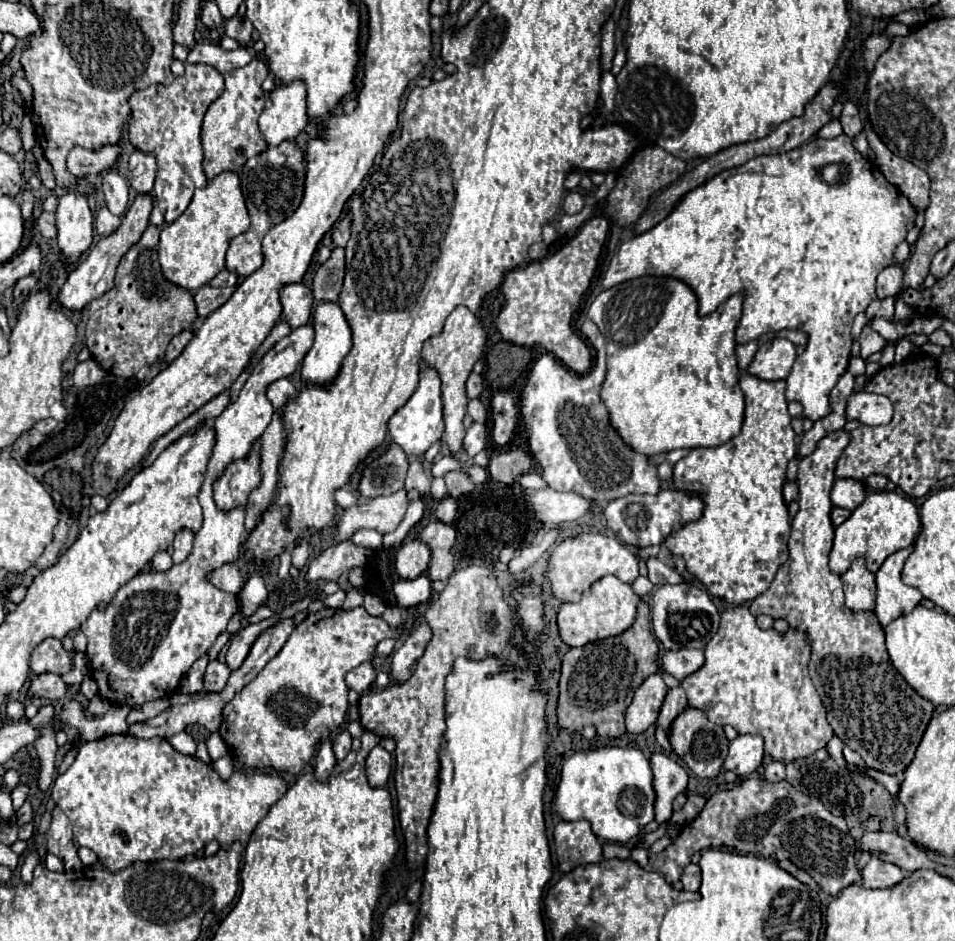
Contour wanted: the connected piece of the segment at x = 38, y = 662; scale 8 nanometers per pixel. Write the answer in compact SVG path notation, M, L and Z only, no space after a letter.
M45 639L35 647L31 655L31 671L35 675L41 675L41 673L65 675L69 669L71 669L71 657L63 649L59 639Z

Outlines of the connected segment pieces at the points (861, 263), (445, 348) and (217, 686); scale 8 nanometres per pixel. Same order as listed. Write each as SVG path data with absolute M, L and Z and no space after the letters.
M845 133L835 137L835 139L813 139L807 145L801 145L797 149L791 149L787 153L779 153L779 155L761 155L755 157L739 167L733 169L725 169L719 175L711 177L709 181L705 181L703 185L691 189L689 193L685 193L679 203L673 207L673 211L661 221L657 223L653 229L633 237L631 241L623 243L619 247L619 251L613 255L609 269L603 277L603 287L609 289L617 283L629 281L629 279L637 279L637 277L645 277L645 275L653 275L653 277L675 277L683 283L687 283L693 293L697 295L699 301L699 315L705 317L707 313L715 311L723 301L727 301L731 295L741 293L743 295L743 317L739 319L737 331L735 331L735 341L739 345L759 339L761 335L767 333L777 333L783 329L801 329L805 333L809 333L809 343L805 346L805 352L798 355L794 365L787 377L787 399L789 401L799 401L803 405L803 417L809 417L811 421L817 421L821 417L825 417L831 409L829 409L829 391L835 387L837 379L847 371L849 365L849 357L851 357L851 335L849 335L849 325L853 323L855 315L865 311L867 305L871 301L877 299L875 295L875 279L881 273L881 269L889 267L893 263L893 253L895 247L905 239L907 231L915 225L915 209L909 203L909 199L891 183L887 183L887 179L883 177L883 173L871 163L867 161L855 147L851 137L847 137Z
M459 305L445 321L445 327L439 335L433 335L423 343L421 355L423 361L437 369L441 383L443 383L443 419L445 419L445 433L443 439L449 445L449 451L455 455L463 447L463 417L467 413L467 395L465 395L465 381L475 365L475 361L481 357L485 347L485 331L479 323L479 319L463 305Z
M209 661L205 673L205 691L221 691L231 675L231 669L221 661Z

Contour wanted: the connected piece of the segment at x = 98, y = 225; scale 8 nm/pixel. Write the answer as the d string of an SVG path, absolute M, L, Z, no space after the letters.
M103 207L103 209L97 211L97 215L95 215L95 231L97 231L97 235L107 237L107 235L111 235L119 225L121 225L121 219L119 219L117 215L113 215L107 207Z

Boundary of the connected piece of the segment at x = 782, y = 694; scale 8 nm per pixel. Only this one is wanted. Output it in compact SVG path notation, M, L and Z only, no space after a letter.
M739 605L721 613L719 631L705 647L705 665L693 675L685 677L681 681L681 687L687 693L689 705L695 709L709 711L717 705L725 707L725 713L717 715L715 725L721 727L731 725L741 735L745 733L761 735L765 739L765 753L777 761L789 763L795 759L809 757L817 749L825 747L827 741L833 737L833 729L829 727L825 717L825 707L811 683L807 661L809 661L809 643L805 633L791 629L785 635L779 635L775 629L763 631L757 627L749 607Z

